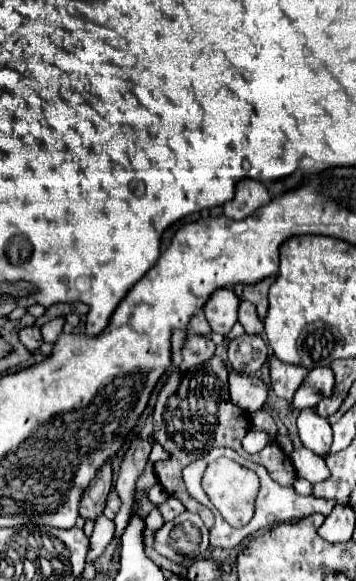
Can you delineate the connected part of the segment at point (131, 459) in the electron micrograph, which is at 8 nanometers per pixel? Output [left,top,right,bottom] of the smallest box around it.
[115,437,151,539]

